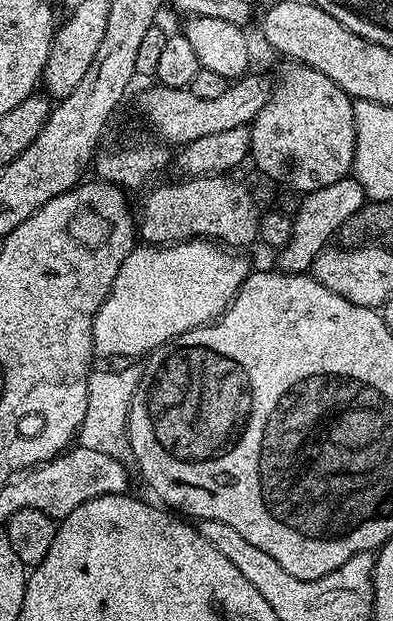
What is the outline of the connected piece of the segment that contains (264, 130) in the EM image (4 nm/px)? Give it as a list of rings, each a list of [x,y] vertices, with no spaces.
[[[293,66],[290,72],[283,73],[277,89],[268,93],[265,105],[248,125],[248,130],[252,163],[257,163],[263,175],[281,184],[290,184],[298,194],[320,190],[350,175],[355,150],[353,100],[342,88],[335,86],[331,78],[314,68]]]

